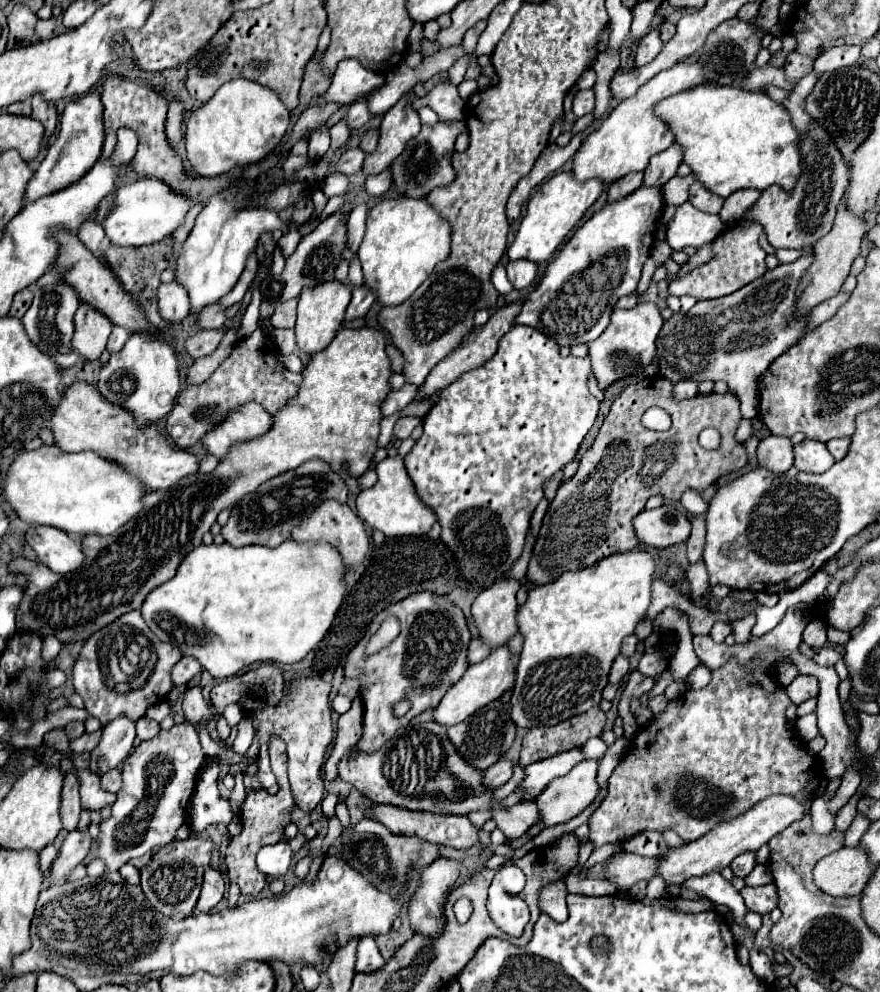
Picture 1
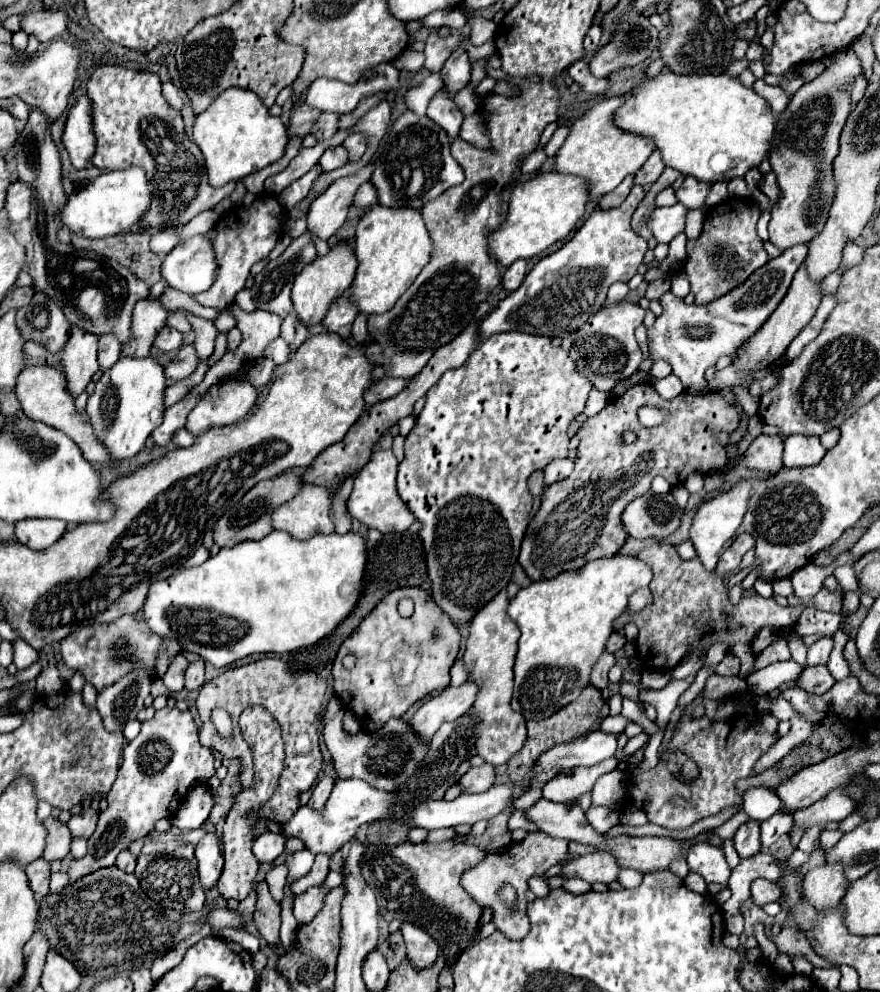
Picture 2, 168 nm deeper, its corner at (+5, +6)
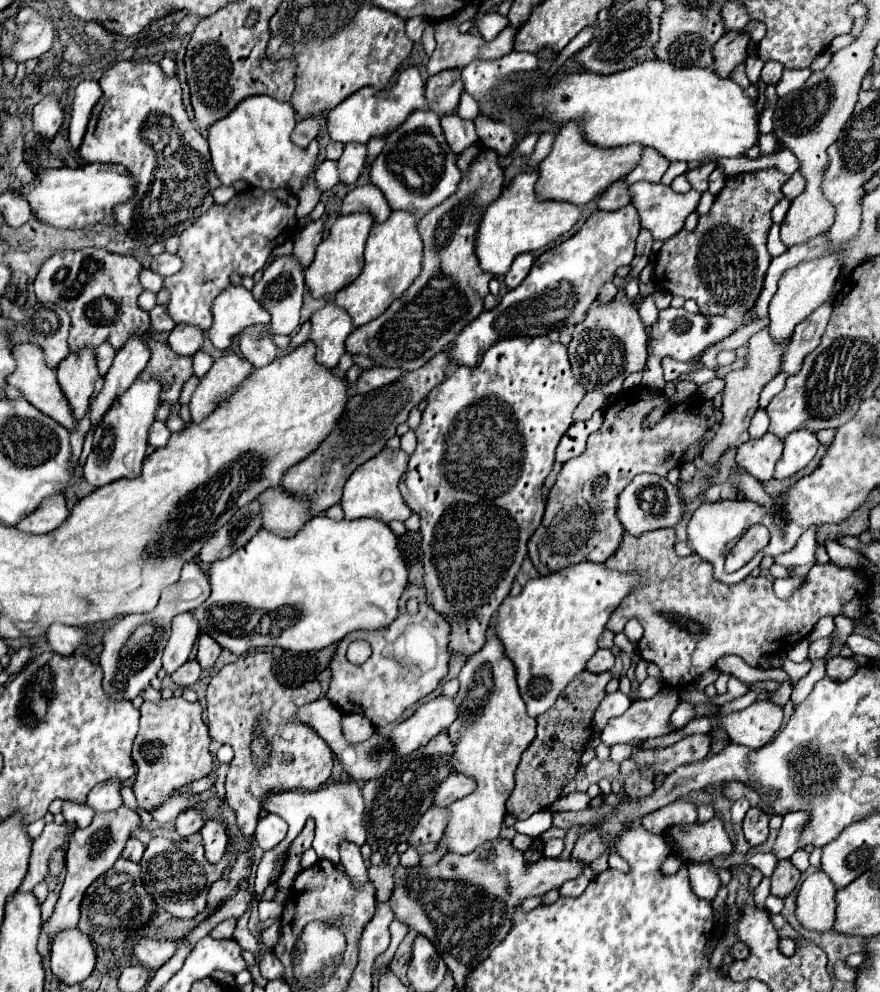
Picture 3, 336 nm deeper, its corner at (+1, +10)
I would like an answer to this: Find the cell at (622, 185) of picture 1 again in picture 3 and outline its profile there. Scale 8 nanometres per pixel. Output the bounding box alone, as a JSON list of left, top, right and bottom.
[597,180,631,210]

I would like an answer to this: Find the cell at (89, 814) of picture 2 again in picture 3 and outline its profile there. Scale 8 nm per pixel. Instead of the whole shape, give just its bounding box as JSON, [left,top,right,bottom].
[87,780,123,812]

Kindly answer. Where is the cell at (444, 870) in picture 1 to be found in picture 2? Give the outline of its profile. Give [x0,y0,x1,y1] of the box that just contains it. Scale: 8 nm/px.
[401,922,439,970]

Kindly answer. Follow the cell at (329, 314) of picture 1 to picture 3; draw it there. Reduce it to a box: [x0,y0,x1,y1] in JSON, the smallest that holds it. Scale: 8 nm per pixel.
[305,214,373,298]

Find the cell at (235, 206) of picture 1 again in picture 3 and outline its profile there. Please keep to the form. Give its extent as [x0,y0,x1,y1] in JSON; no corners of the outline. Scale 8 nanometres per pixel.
[151,252,183,276]

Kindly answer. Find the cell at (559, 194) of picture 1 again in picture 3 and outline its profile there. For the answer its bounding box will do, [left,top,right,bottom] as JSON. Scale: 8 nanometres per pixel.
[477,172,581,276]

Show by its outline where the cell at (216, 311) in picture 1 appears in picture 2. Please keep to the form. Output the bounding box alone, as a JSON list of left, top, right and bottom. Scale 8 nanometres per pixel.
[165,310,189,332]

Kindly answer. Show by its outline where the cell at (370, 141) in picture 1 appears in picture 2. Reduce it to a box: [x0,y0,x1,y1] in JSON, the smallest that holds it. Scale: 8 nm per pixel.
[343,134,367,162]

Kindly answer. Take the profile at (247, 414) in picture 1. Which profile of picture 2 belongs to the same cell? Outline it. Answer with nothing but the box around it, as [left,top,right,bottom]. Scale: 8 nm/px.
[187,380,257,436]

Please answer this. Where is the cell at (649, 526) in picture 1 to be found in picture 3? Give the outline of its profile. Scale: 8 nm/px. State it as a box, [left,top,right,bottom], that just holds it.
[617,474,683,534]

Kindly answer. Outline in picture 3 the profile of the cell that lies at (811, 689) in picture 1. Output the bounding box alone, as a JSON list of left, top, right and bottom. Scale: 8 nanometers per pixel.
[825,656,857,682]

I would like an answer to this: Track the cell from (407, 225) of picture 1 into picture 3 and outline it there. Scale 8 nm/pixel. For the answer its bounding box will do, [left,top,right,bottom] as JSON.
[335,210,423,328]

